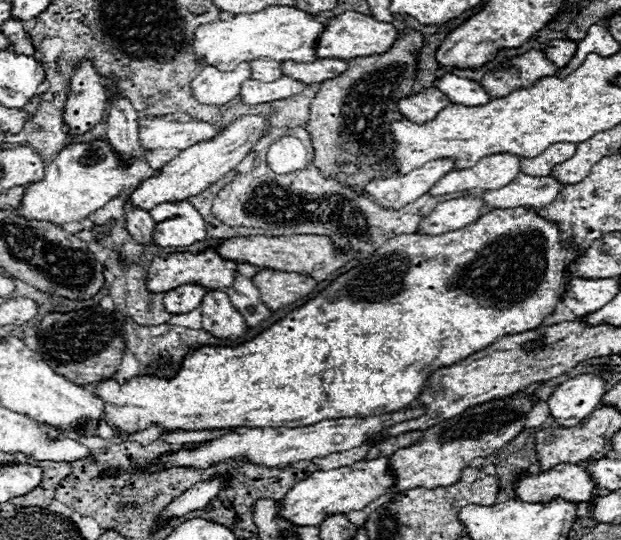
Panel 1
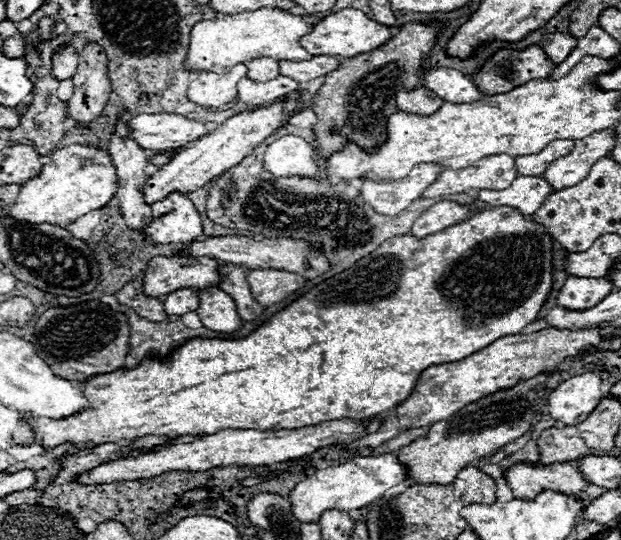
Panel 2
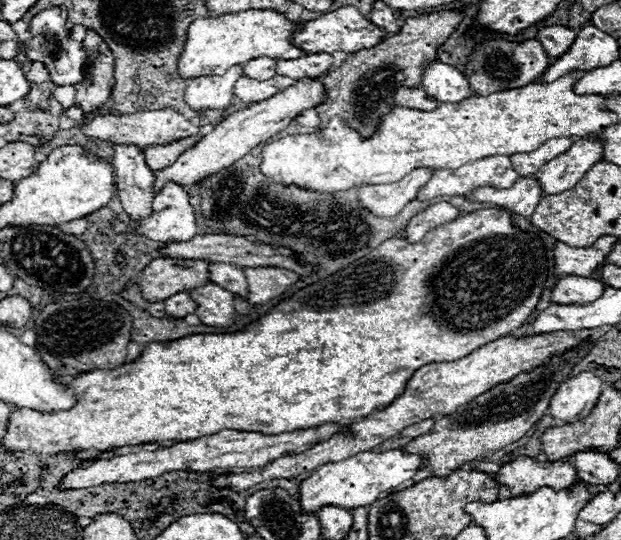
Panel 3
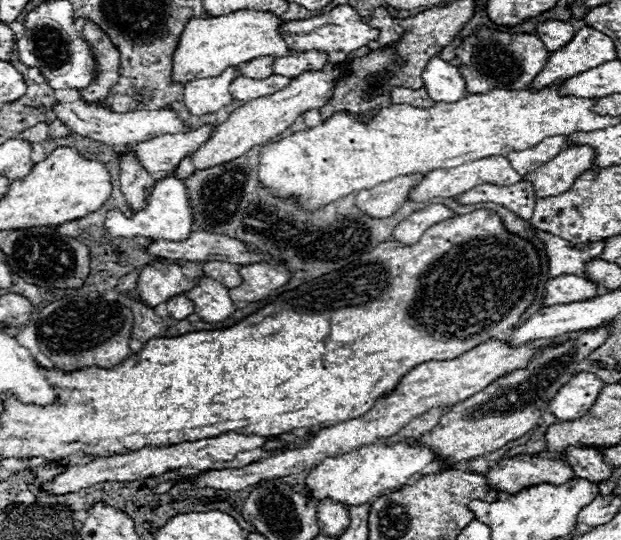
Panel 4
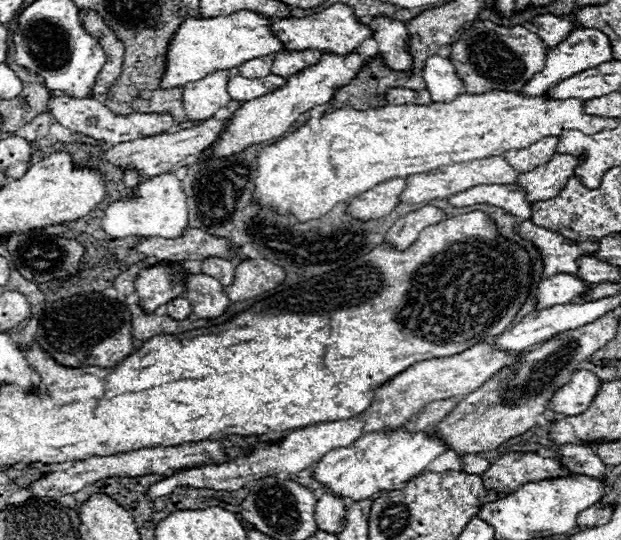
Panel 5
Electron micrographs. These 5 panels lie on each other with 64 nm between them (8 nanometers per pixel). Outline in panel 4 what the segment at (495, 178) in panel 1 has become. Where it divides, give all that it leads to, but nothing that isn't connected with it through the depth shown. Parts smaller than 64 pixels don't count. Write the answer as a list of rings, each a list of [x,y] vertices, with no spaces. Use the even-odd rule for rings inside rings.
[[[490,156],[488,160],[476,160],[472,164],[462,164],[460,168],[446,168],[446,170],[440,170],[440,172],[428,172],[426,178],[410,192],[410,200],[416,200],[416,202],[426,202],[430,198],[452,198],[452,196],[458,196],[458,194],[464,194],[468,190],[472,190],[474,186],[480,186],[480,184],[496,184],[496,186],[512,186],[520,180],[522,176],[510,166],[508,158],[506,156]]]

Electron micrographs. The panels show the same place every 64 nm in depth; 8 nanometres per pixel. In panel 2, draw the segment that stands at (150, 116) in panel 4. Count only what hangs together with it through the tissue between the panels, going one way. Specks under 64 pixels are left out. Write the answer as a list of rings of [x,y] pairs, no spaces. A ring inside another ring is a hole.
[[[138,114],[130,120],[134,140],[144,150],[184,148],[194,140],[210,134],[202,122],[178,114]]]

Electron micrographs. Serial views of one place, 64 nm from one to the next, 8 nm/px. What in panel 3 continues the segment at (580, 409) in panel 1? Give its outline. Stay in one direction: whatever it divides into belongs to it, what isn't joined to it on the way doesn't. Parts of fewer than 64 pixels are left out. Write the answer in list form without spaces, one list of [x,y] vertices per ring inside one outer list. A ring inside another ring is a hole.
[[[582,372],[560,384],[556,394],[550,398],[548,414],[566,424],[584,420],[596,406],[602,390],[604,382],[598,376],[592,372]]]

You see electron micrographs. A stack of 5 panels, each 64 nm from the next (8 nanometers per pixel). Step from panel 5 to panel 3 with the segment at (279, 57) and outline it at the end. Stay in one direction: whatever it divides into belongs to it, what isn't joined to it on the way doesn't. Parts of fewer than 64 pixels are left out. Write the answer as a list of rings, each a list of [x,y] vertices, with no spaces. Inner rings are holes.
[[[302,56],[296,60],[278,60],[276,72],[282,76],[290,76],[292,80],[316,78],[320,74],[326,74],[332,62],[332,56]]]

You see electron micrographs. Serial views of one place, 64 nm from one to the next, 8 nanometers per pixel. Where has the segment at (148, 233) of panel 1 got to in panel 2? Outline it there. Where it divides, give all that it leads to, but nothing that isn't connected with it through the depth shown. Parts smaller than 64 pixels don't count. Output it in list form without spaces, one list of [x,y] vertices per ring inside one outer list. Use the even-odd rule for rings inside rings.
[[[122,110],[116,124],[114,124],[114,132],[110,136],[110,146],[108,146],[108,152],[114,160],[114,166],[118,170],[118,178],[120,178],[120,186],[118,186],[118,192],[116,192],[116,198],[120,200],[120,210],[124,214],[124,222],[128,228],[132,230],[138,230],[138,232],[144,232],[144,228],[152,222],[152,210],[148,204],[144,204],[142,200],[142,186],[144,182],[148,180],[148,176],[144,174],[144,168],[146,168],[146,154],[144,150],[136,144],[136,140],[132,140],[132,128],[128,126],[128,120],[132,118],[130,112]]]

